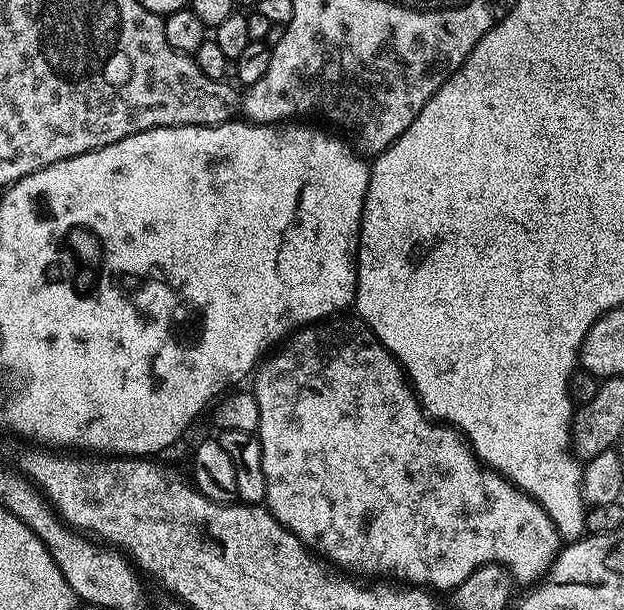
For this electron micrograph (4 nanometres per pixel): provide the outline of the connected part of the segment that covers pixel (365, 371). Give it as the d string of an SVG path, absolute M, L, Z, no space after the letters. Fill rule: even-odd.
M335 316L330 321L324 320L294 331L258 367L259 379L256 380L255 386L253 385L253 393L261 408L257 437L261 444L261 456L267 481L266 509L271 511L272 516L286 530L293 532L306 546L310 546L316 555L322 556L326 561L355 576L364 576L363 574L394 576L406 583L430 588L432 591L451 592L479 566L497 562L510 570L516 583L531 584L542 578L561 549L561 539L547 513L527 494L511 485L507 479L500 477L494 470L486 469L483 463L471 453L468 443L458 433L433 424L432 419L423 413L419 399L416 398L415 391L411 389L397 359L382 346L375 333L364 324L362 318L343 317L347 316Z

